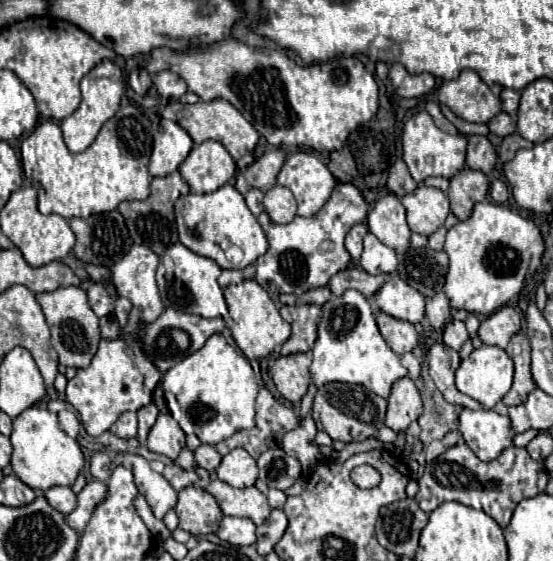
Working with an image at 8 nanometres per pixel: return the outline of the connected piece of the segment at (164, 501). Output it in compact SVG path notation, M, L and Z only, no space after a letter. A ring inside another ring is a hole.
M117 454L113 460L135 474L135 484L139 492L145 496L155 516L163 518L169 510L175 508L177 492L161 474L151 470L149 460L145 460L139 454Z

